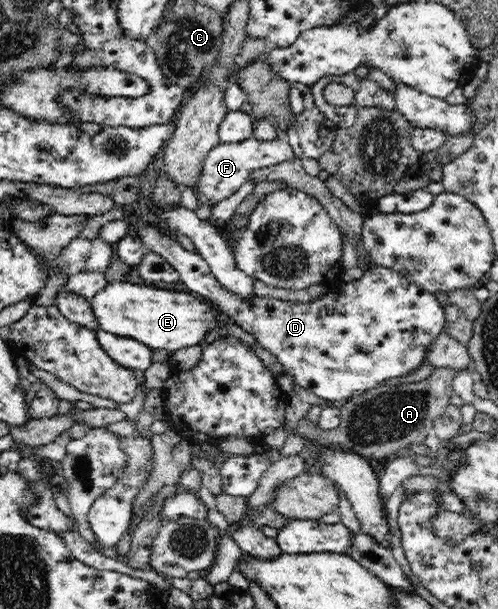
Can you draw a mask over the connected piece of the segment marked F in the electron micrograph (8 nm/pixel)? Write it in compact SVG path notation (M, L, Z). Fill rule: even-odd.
M251 137L242 143L219 143L217 147L212 148L207 156L201 179L198 180L197 186L194 188L198 198L198 206L210 204L210 206L214 207L221 200L225 200L231 194L235 194L241 184L247 182L251 170L287 163L294 158L295 152L285 138L267 141L255 140Z

